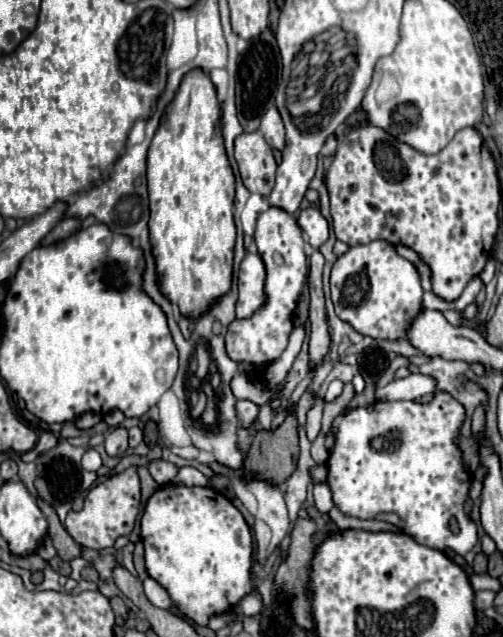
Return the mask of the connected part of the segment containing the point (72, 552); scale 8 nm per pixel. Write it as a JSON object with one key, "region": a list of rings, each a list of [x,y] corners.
{"region":[[[36,498],[36,502],[38,502],[38,508],[44,512],[44,516],[48,518],[48,524],[50,524],[48,534],[50,534],[50,538],[52,538],[52,542],[54,542],[54,548],[56,548],[58,556],[60,556],[62,560],[66,560],[66,562],[70,562],[70,560],[74,560],[74,558],[80,558],[80,556],[82,556],[82,546],[76,544],[74,538],[68,534],[68,530],[66,530],[64,524],[60,522],[56,510],[54,510],[48,502],[44,502],[42,498]]]}

